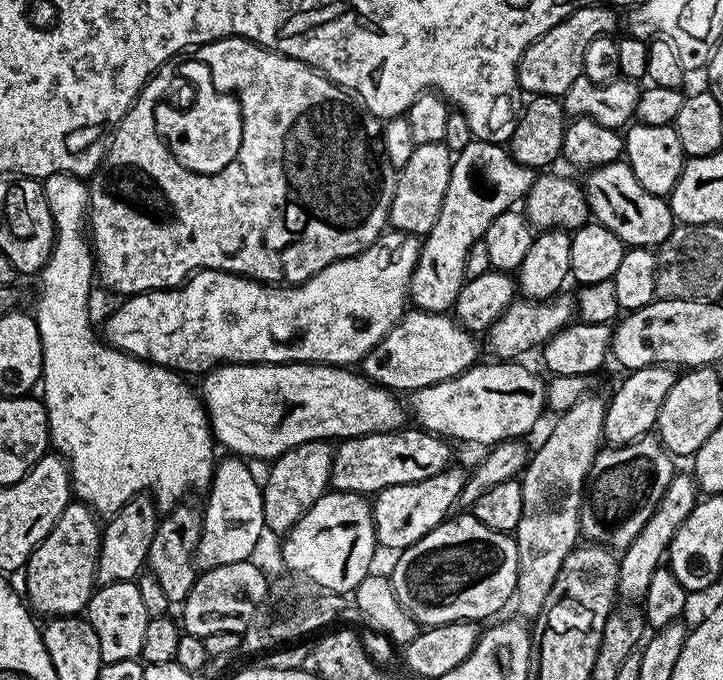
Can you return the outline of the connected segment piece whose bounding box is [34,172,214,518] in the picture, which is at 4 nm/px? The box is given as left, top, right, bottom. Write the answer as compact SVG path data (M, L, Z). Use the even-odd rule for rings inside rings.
M55 172L43 181L44 197L56 227L56 241L50 258L40 269L40 301L34 315L42 342L42 399L48 411L48 438L51 447L63 456L72 477L75 499L90 506L97 517L113 516L130 498L150 494L160 510L171 510L185 499L187 492L200 488L214 472L214 437L208 414L199 395L192 393L181 373L127 356L92 337L88 317L88 295L94 284L94 253L86 239L88 184L68 172Z

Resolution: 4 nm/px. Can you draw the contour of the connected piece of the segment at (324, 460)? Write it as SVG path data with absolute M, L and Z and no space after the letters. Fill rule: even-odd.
M326 440L302 442L302 446L294 446L286 450L281 456L271 461L268 477L263 477L262 514L264 526L269 533L280 532L287 534L289 530L329 491L332 478L332 453L333 445Z

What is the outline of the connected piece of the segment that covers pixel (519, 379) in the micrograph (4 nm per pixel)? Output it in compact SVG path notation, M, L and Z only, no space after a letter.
M477 362L471 368L467 368L462 374L458 374L453 380L446 382L438 382L434 386L426 386L420 388L417 392L411 393L412 408L410 404L410 412L416 415L415 423L423 428L425 432L433 433L441 438L451 438L453 441L465 440L468 444L486 444L485 446L493 446L502 443L504 440L515 440L524 438L528 431L535 426L540 420L540 415L546 412L546 380L545 377L535 376L530 369L524 365L524 362L491 362L492 364L483 364Z

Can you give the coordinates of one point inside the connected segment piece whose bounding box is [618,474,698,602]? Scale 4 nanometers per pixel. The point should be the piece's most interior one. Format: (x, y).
(638, 563)

